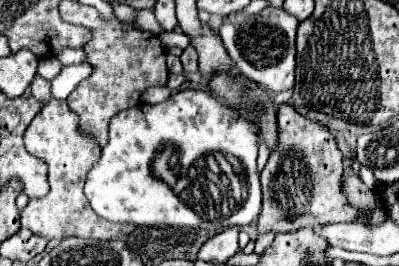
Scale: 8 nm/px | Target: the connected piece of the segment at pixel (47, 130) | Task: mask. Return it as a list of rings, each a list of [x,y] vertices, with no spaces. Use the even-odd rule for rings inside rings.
[[[40,75],[34,77],[30,85],[32,97],[40,99],[44,105],[40,113],[32,119],[24,133],[24,145],[26,151],[32,153],[34,157],[42,159],[48,165],[48,183],[50,191],[42,199],[30,199],[28,205],[20,211],[20,223],[22,227],[30,229],[32,233],[52,241],[62,241],[64,237],[70,235],[80,235],[80,237],[90,237],[90,239],[112,239],[120,235],[132,233],[136,227],[130,223],[110,223],[96,215],[82,191],[84,179],[88,169],[92,167],[92,161],[100,157],[100,145],[92,135],[82,131],[78,115],[68,107],[66,101],[60,101],[52,95],[50,83],[42,79]]]

